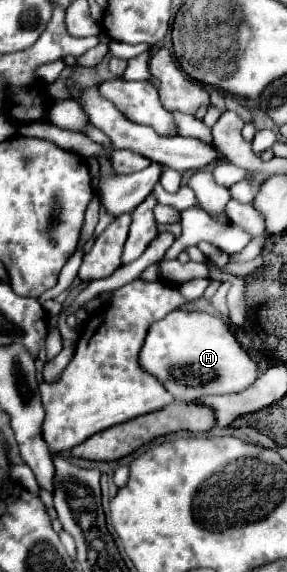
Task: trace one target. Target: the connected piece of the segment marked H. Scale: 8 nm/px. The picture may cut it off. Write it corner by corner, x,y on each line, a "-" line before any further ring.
175,310
155,322
149,328
139,360
141,366
157,376
179,402
215,394
233,394
249,388
259,376
259,360
239,344
231,324
225,318
207,312

